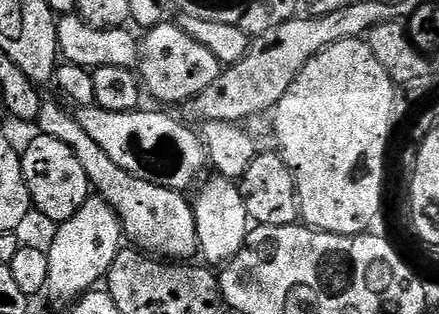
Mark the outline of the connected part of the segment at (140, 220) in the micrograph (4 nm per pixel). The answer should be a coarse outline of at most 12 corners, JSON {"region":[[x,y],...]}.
{"region":[[41,104],[40,133],[78,155],[89,186],[135,248],[171,261],[199,252],[183,192],[122,171],[75,116]]}

